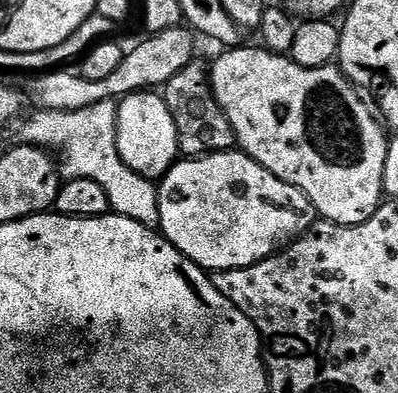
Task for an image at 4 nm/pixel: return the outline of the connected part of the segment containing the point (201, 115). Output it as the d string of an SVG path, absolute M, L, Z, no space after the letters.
M199 58L192 60L189 66L185 66L185 70L173 74L173 78L169 78L169 82L164 84L161 89L163 101L169 106L169 114L173 114L173 122L177 122L179 151L187 158L206 156L212 152L230 152L237 144L235 131L229 122L229 118L225 114L225 110L221 110L217 98L211 95L209 87L209 68L206 63L203 65L201 60L202 59Z

